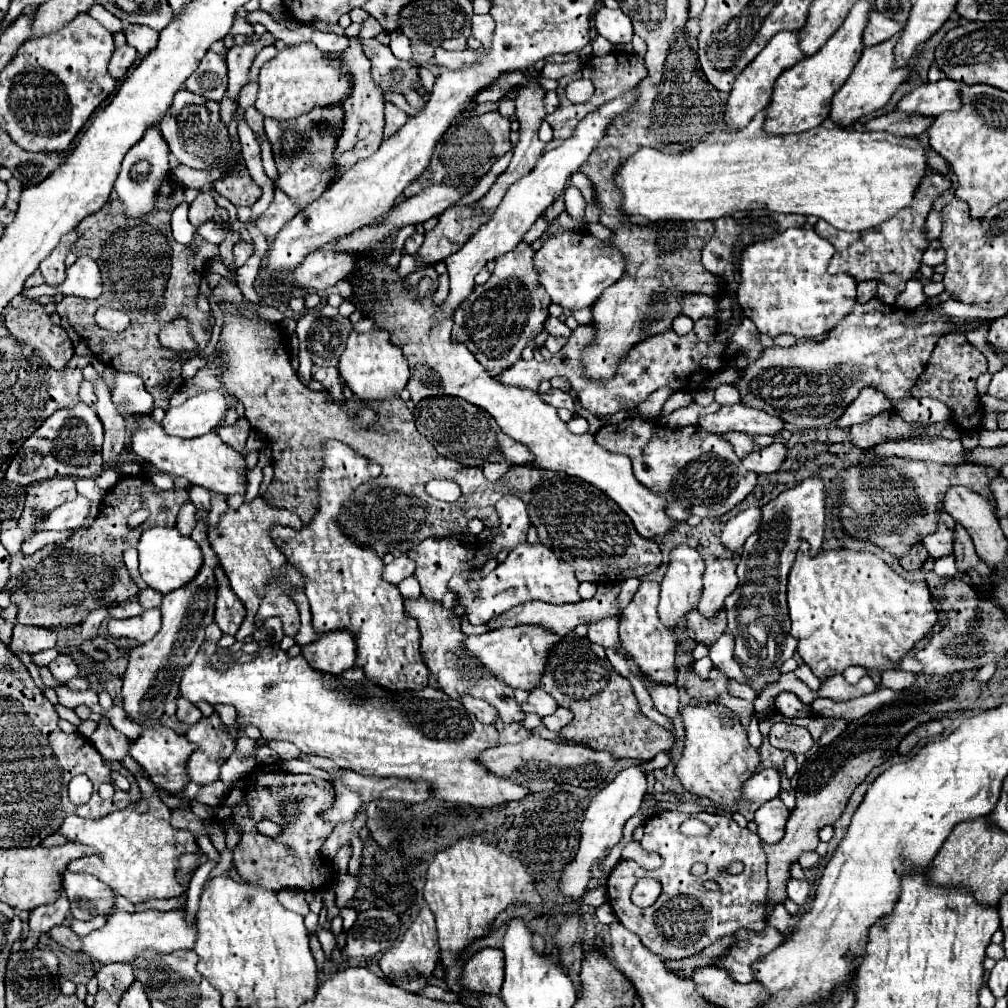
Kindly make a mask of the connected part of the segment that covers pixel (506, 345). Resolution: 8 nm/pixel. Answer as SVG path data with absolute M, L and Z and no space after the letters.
M519 242L515 250L499 256L491 278L483 286L475 286L453 316L453 334L491 376L501 374L521 358L523 348L543 330L543 322L549 316L551 300L541 284L537 284L533 256L535 250L527 242Z

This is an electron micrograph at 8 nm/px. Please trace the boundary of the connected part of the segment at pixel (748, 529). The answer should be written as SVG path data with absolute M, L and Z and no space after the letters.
M755 506L747 508L745 512L737 514L735 518L731 518L731 520L725 524L725 528L723 528L723 532L721 532L721 544L723 544L731 554L739 552L739 550L743 548L745 540L747 540L753 532L757 532L759 524L761 524L761 510L755 508Z

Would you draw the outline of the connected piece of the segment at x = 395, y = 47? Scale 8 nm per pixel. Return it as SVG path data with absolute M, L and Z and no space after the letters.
M399 30L390 32L390 44L389 47L393 54L401 60L407 60L409 64L413 64L413 68L419 68L419 64L413 60L410 40L403 36L403 33Z

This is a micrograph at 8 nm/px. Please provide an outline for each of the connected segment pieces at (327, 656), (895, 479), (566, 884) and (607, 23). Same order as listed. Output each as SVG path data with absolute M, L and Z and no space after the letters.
M347 630L319 634L319 638L301 648L301 654L311 668L325 674L341 674L355 664L355 642Z
M861 458L859 464L843 470L839 474L841 478L841 496L839 496L839 506L841 506L841 528L847 536L855 540L867 540L883 550L887 550L891 556L897 560L903 558L911 546L921 542L921 536L937 532L937 516L943 510L943 498L945 492L953 486L965 486L971 492L977 492L985 496L993 508L995 508L995 498L991 494L991 480L997 478L999 470L993 468L961 468L955 464L929 464L929 462L913 462L907 458Z
M631 766L623 772L619 772L613 782L603 786L599 790L599 794L595 794L591 798L591 804L585 812L585 820L581 824L579 850L577 850L575 858L565 866L565 870L559 878L559 892L563 896L577 902L585 896L585 892L595 890L599 886L605 886L605 872L601 868L601 862L611 852L611 848L621 840L625 822L635 812L639 812L641 798L643 798L645 792L647 792L647 780L645 780L645 774L641 772L641 766Z
M599 8L595 14L595 28L599 36L607 38L611 44L627 44L633 38L633 26L629 16L623 10L609 10L609 8Z

